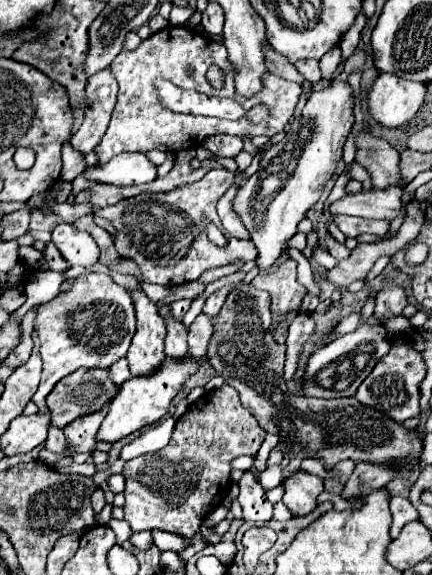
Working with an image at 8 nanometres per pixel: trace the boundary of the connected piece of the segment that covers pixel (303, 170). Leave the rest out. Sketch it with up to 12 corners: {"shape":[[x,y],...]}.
{"shape":[[352,86],[312,92],[232,210],[268,272],[354,124]]}

